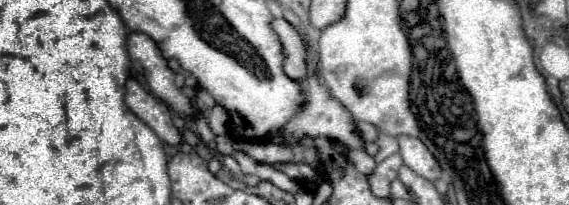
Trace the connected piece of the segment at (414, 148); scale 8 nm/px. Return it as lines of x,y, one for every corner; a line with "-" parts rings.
400,135
398,143
404,165
408,165
414,173
428,181
436,181
442,175
442,169
438,169
438,161
434,161
434,155
426,149
426,145
422,145
422,141
418,141
416,137

